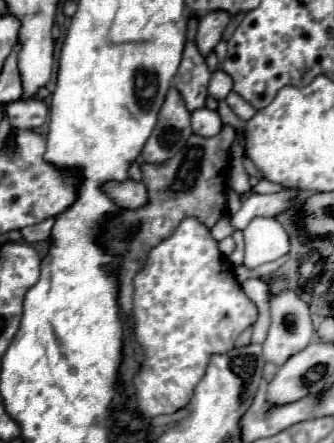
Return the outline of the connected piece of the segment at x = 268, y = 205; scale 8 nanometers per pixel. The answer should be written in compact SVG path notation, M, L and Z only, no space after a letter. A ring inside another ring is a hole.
M284 189L284 191L272 193L272 195L250 193L250 195L246 195L242 209L230 217L230 225L234 229L246 229L246 225L254 217L274 217L280 211L290 207L290 197L294 197L294 193L296 193L294 189Z

